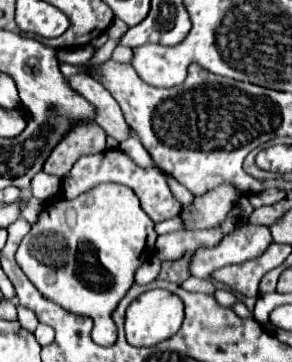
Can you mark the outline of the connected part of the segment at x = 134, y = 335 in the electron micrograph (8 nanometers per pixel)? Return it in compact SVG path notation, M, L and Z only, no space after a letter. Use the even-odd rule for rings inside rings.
M149 290L127 308L125 334L133 346L153 346L171 338L183 324L181 298L167 290Z

